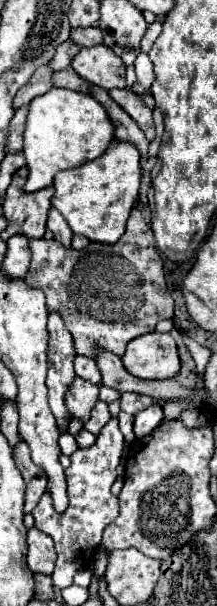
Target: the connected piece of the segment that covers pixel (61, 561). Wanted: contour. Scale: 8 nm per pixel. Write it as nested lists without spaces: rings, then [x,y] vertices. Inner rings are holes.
[[[110,419],[108,425],[100,431],[96,443],[88,449],[78,449],[72,453],[72,465],[66,469],[68,497],[70,505],[64,513],[58,513],[52,505],[52,495],[46,491],[32,511],[34,527],[48,533],[56,545],[56,569],[52,573],[52,581],[56,589],[64,589],[72,585],[74,575],[92,563],[94,551],[102,541],[104,529],[118,517],[118,497],[112,495],[110,487],[116,481],[116,467],[120,465],[120,455],[124,451],[124,437],[118,429],[118,419]]]

